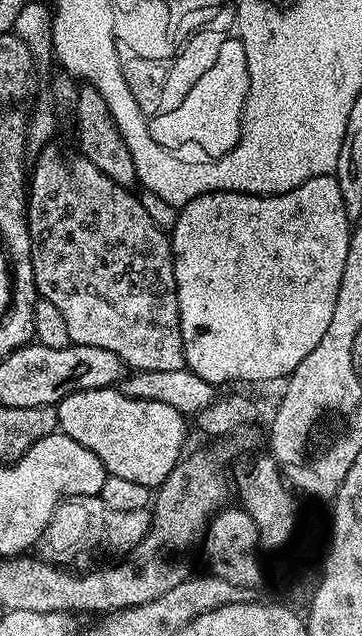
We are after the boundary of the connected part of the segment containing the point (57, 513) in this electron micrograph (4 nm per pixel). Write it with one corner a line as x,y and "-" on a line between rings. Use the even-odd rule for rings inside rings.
75,495
74,497
65,497
55,507
55,511
51,515
51,519
45,528
43,538
43,546
50,558
57,563
65,563
68,557
81,557
85,553
85,545
93,553
121,553
117,555
128,555
134,549
136,541
139,544
145,537
145,532
149,529
151,513
148,508
139,511
111,511
111,507
107,507
107,503
103,503
103,499
98,495

